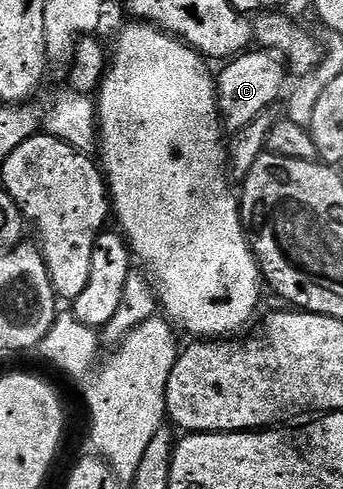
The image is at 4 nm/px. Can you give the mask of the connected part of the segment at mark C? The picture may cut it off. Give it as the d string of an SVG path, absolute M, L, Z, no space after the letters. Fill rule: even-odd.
M255 48L240 54L238 58L230 59L224 66L227 67L217 74L219 112L226 125L232 131L237 131L257 120L257 116L280 101L283 85L289 75L289 63L281 50Z

